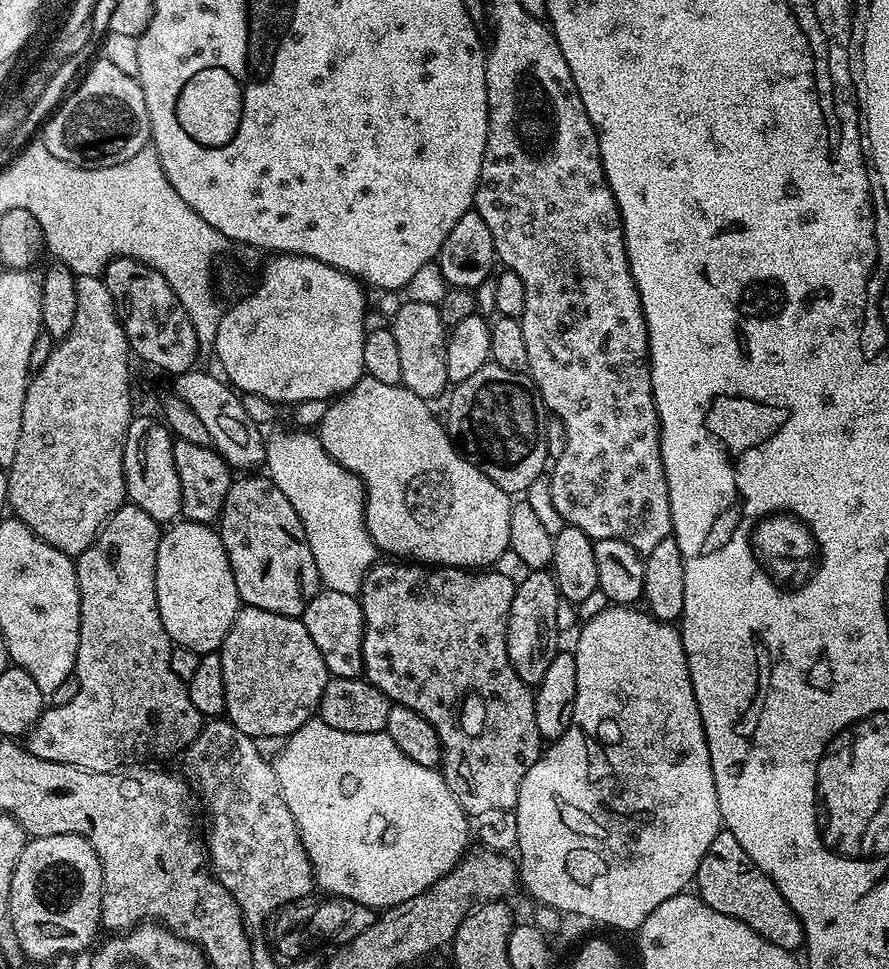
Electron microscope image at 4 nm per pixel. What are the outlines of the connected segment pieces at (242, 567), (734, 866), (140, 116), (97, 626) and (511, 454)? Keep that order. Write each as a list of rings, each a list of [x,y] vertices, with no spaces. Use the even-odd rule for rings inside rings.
[[[260,474],[237,479],[228,492],[218,521],[220,541],[228,552],[236,589],[247,607],[300,618],[310,598],[314,598],[321,587],[314,554],[286,494],[282,494],[271,479],[256,475]]]
[[[722,830],[716,835],[714,842],[710,842],[702,862],[698,862],[694,888],[706,906],[710,906],[718,914],[738,918],[738,922],[750,926],[750,930],[766,938],[766,942],[774,942],[774,946],[791,953],[795,953],[796,948],[804,948],[802,922],[794,914],[786,898],[782,898],[778,886],[774,886],[772,879],[758,870],[750,854],[742,850],[734,834]]]
[[[103,58],[92,69],[83,73],[82,79],[63,97],[62,103],[50,116],[42,128],[42,143],[54,158],[62,158],[74,166],[83,168],[105,168],[118,166],[126,158],[134,158],[138,150],[149,147],[152,127],[146,110],[146,98],[140,89],[140,81],[130,74],[122,74],[118,66]]]
[[[125,502],[109,516],[91,548],[75,561],[80,587],[80,641],[74,657],[76,685],[70,703],[49,707],[27,733],[26,747],[38,758],[73,764],[87,772],[114,772],[147,761],[147,756],[164,756],[175,748],[183,749],[200,733],[201,714],[190,702],[185,681],[170,670],[173,645],[156,601],[156,551],[161,535],[157,520],[136,504]]]
[[[489,362],[451,390],[452,401],[448,404],[446,431],[456,447],[463,452],[464,457],[474,466],[478,466],[482,474],[489,476],[501,490],[509,494],[526,491],[543,472],[545,475],[546,465],[550,460],[547,438],[544,436],[546,416],[542,411],[540,394],[536,391],[531,376],[523,372],[506,370],[498,364]]]

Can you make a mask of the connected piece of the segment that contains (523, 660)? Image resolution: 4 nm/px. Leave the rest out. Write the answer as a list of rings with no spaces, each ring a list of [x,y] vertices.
[[[532,570],[527,573],[529,576],[524,581],[516,584],[514,602],[510,602],[510,614],[508,615],[508,633],[506,634],[506,654],[510,658],[510,666],[522,678],[522,682],[529,686],[538,686],[546,674],[546,666],[554,662],[558,645],[556,645],[556,627],[560,624],[560,604],[562,597],[556,578],[548,570]]]

